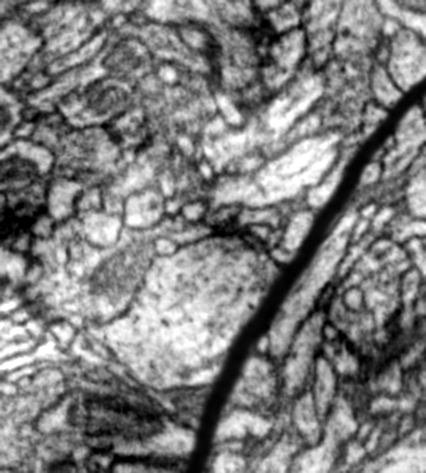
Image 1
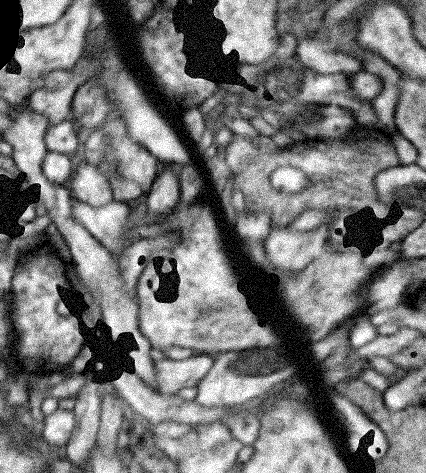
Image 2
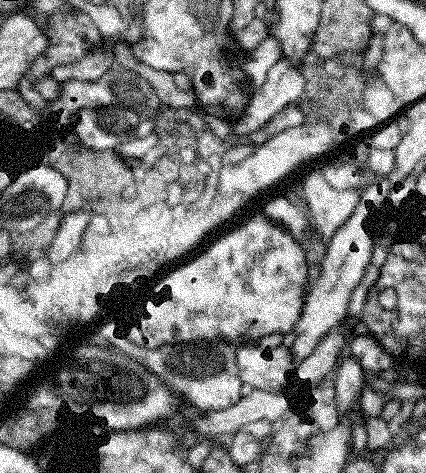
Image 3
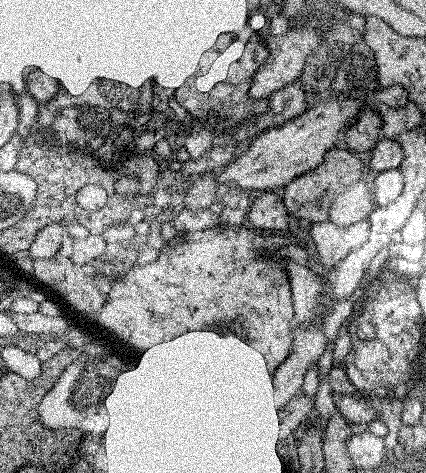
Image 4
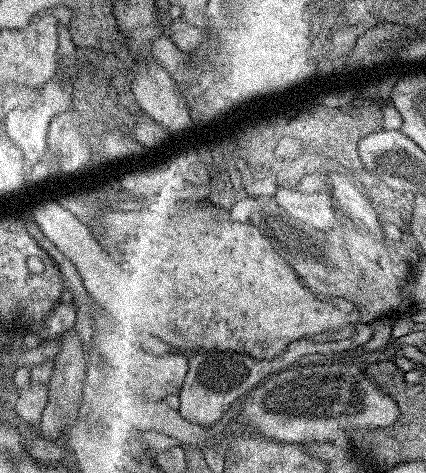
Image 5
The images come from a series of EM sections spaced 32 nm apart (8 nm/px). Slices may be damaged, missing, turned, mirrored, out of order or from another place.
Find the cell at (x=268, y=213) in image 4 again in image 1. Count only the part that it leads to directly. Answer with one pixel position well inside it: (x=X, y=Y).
(x=301, y=222)

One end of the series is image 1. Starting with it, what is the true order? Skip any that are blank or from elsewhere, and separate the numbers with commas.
1, 3, 5, 2, 4

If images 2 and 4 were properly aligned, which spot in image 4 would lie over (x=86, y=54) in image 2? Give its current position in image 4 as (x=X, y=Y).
(x=370, y=78)

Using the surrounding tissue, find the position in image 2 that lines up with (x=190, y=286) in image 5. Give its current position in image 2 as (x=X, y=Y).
(x=224, y=297)

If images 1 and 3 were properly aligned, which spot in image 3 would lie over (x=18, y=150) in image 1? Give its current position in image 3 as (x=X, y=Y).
(x=34, y=177)

